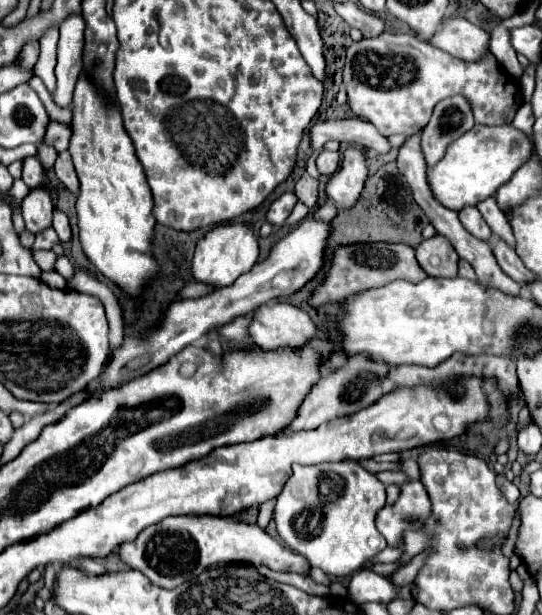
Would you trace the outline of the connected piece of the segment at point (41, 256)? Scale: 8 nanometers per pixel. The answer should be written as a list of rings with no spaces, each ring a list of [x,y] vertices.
[[[31,250],[33,260],[39,264],[41,270],[53,270],[53,262],[55,262],[55,252],[51,250]]]

